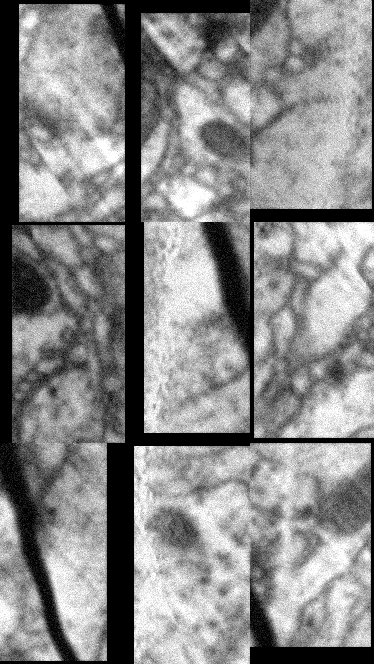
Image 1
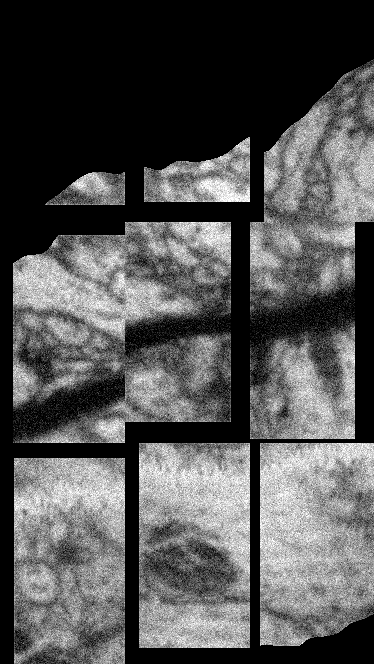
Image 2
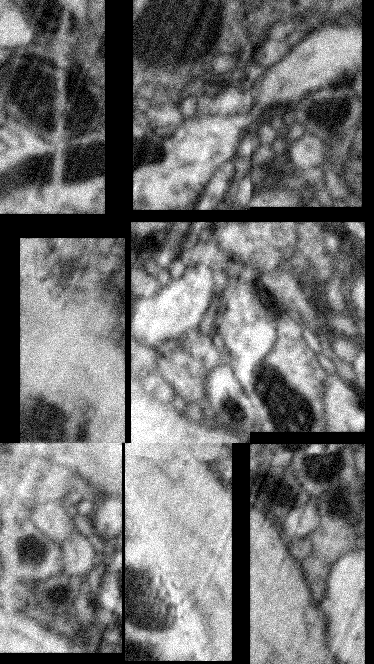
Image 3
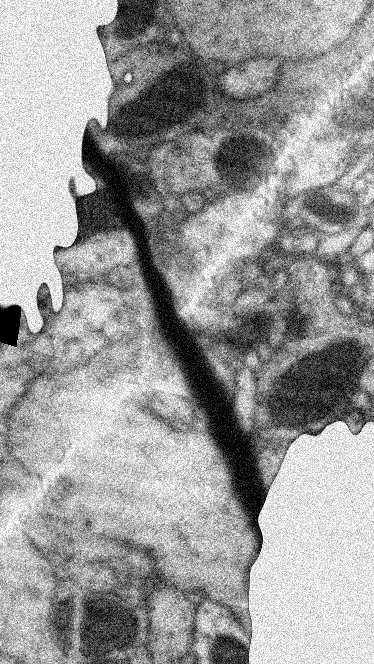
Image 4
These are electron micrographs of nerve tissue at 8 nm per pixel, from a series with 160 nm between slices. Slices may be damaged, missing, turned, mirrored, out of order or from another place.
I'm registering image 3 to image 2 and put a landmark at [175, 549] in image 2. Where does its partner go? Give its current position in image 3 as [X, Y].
[63, 432]

